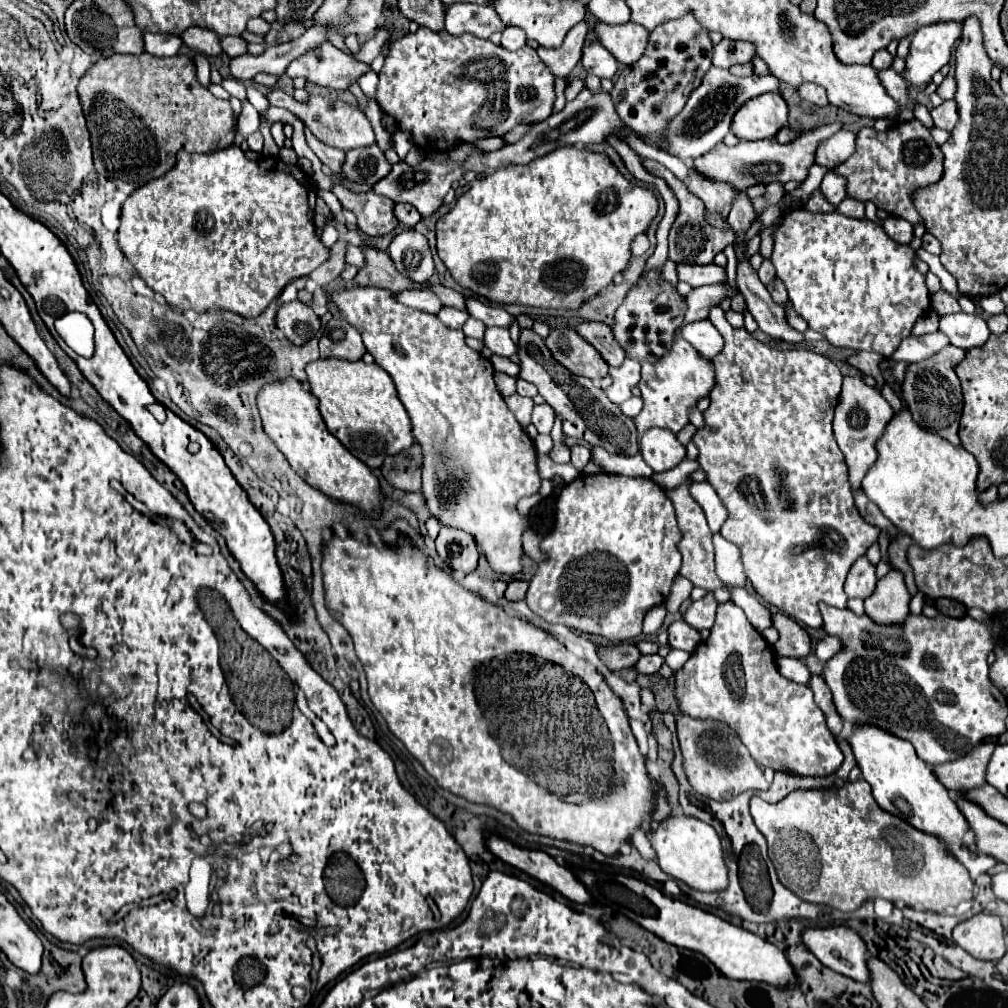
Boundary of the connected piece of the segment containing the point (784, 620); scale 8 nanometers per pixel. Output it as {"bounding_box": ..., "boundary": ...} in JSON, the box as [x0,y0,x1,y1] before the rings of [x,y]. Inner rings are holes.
{"bounding_box":[773,613,811,659],"boundary":[[[773,613],[773,625],[779,631],[779,641],[773,645],[777,655],[795,657],[795,659],[809,655],[811,639],[807,637],[805,629],[801,629],[791,617],[783,613]],[[807,641],[809,641],[809,647],[807,647]]]}

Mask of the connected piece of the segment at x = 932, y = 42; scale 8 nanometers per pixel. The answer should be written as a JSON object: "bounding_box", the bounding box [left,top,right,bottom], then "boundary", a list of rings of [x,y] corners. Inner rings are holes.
{"bounding_box":[903,23,961,87],"boundary":[[[939,23],[915,33],[905,59],[907,67],[903,71],[907,87],[921,87],[931,81],[933,73],[949,61],[951,47],[959,39],[959,31],[961,23]]]}

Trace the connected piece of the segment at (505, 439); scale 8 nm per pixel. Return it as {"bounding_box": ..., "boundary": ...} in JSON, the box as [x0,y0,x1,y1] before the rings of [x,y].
{"bounding_box":[331,285,541,575],"boundary":[[[351,285],[333,291],[331,301],[337,305],[347,323],[361,333],[375,363],[395,381],[399,399],[413,423],[413,437],[423,447],[423,495],[431,515],[447,527],[457,527],[471,533],[493,571],[505,575],[519,573],[523,555],[521,535],[527,529],[527,519],[517,513],[517,501],[537,493],[541,479],[535,465],[535,445],[527,437],[525,429],[517,425],[515,415],[507,409],[501,393],[497,391],[491,361],[467,347],[463,331],[445,327],[437,315],[401,305],[389,289]]]}

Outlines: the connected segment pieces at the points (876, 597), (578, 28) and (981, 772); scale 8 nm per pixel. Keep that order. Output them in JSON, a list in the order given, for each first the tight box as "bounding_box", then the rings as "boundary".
[{"bounding_box":[865,569,911,623],"boundary":[[[891,569],[879,579],[871,597],[865,599],[865,613],[879,623],[897,623],[909,615],[911,595],[907,591],[903,573]]]},{"bounding_box":[537,21,587,79],"boundary":[[[581,21],[567,33],[561,47],[557,47],[557,49],[539,47],[537,49],[539,57],[547,63],[547,67],[551,69],[551,73],[555,77],[565,79],[571,75],[575,65],[581,61],[581,47],[585,43],[585,35],[587,35],[587,23]]]},{"bounding_box":[933,743,995,793],"boundary":[[[983,743],[975,747],[967,757],[961,757],[959,761],[951,761],[947,765],[933,767],[939,781],[949,789],[949,793],[957,789],[977,789],[983,787],[987,781],[987,765],[995,751],[995,743]]]}]

